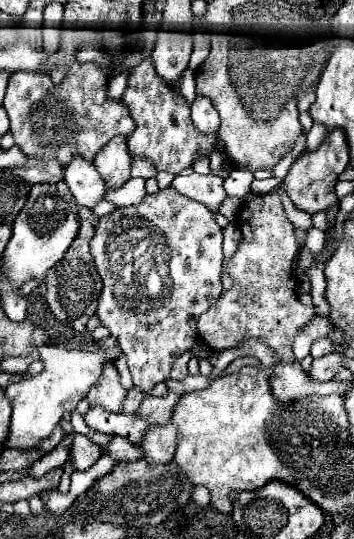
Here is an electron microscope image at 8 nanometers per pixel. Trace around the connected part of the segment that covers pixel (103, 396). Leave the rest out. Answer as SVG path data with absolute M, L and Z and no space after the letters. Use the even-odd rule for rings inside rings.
M112 362L104 364L104 370L102 370L98 384L88 390L90 396L100 396L100 400L104 400L104 404L114 404L114 410L122 408L126 392L128 390L122 388L118 370L116 370L116 366L112 366Z

